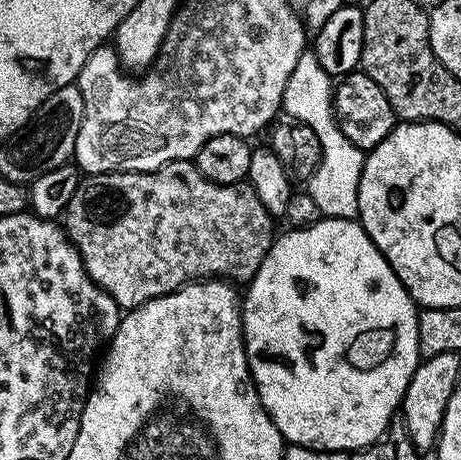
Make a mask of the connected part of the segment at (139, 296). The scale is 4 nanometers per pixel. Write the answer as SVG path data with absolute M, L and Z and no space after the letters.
M190 160L169 162L159 170L123 170L83 177L76 196L68 200L64 215L66 235L78 249L88 276L116 300L122 312L179 290L187 282L217 278L249 283L274 242L274 226L275 219L271 218L268 208L260 204L260 196L256 196L249 184L245 181L231 186L216 184L202 175Z

